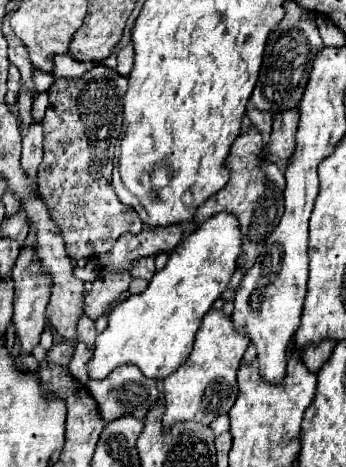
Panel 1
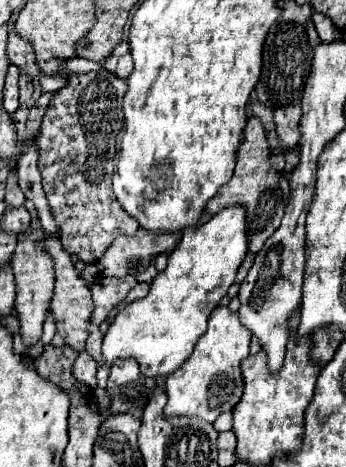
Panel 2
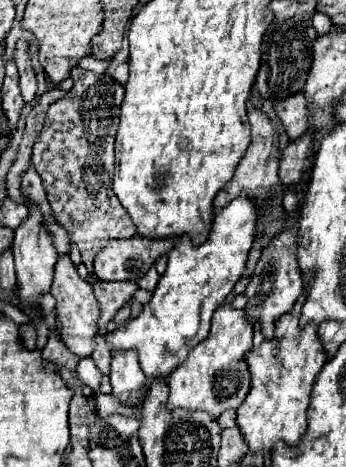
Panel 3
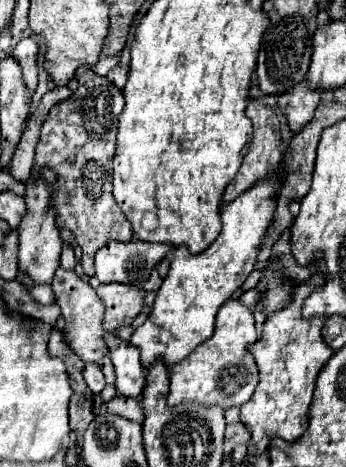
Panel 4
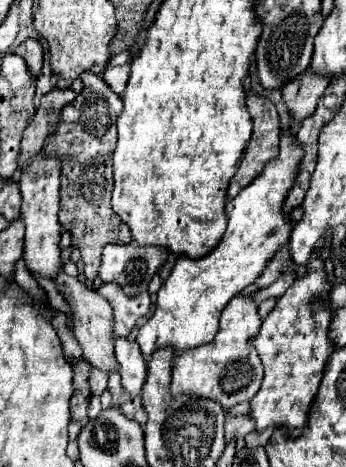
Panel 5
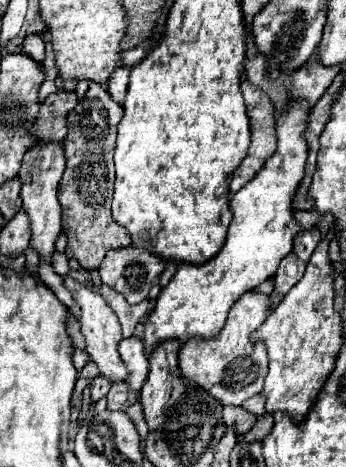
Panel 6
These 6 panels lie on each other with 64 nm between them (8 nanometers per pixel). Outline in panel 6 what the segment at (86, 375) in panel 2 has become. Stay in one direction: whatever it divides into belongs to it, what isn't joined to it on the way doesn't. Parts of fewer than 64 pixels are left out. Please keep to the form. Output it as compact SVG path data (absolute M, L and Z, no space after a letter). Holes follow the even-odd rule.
M96 376L90 386L92 386L92 400L94 402L104 398L108 394L108 388L110 388L110 384L108 384L108 380L104 380L104 376Z

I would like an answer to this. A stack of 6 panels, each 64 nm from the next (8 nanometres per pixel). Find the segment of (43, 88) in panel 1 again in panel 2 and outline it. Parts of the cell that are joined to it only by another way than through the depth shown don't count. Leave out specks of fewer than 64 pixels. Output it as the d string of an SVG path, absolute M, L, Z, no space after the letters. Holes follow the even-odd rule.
M42 74L39 82L43 92L55 92L66 86L66 78L60 75L48 76Z

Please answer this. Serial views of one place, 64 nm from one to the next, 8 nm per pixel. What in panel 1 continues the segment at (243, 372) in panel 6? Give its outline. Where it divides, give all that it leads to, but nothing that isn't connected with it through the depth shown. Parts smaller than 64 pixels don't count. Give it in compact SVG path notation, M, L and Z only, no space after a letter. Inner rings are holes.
M210 310L202 318L190 358L172 376L164 380L166 414L162 422L164 422L166 432L176 422L192 420L192 422L210 424L216 416L228 414L228 410L236 402L236 394L238 394L236 372L240 368L240 358L244 356L248 344L250 340L244 338L244 334L238 334L234 330L230 318L224 316L224 312Z

